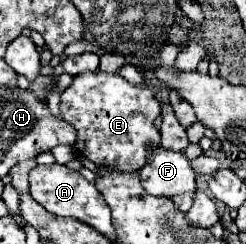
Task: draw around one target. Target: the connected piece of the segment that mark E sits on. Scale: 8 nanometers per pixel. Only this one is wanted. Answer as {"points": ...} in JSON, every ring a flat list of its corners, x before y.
{"points":[[83,71,61,95,61,117,77,131,77,151,95,165,113,165,121,171,139,171,149,157,147,141,159,143,159,131,153,121,159,117,159,101,153,91,141,83,131,85,117,73]]}

